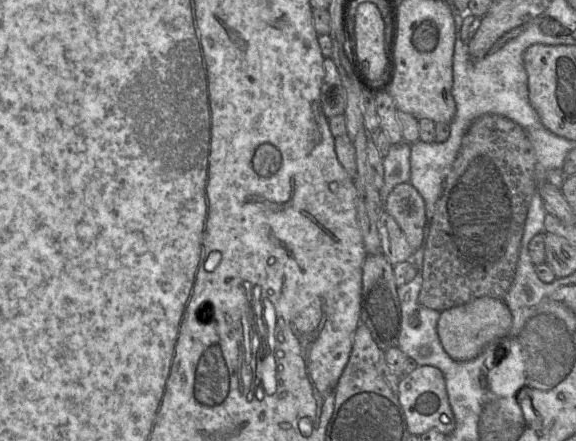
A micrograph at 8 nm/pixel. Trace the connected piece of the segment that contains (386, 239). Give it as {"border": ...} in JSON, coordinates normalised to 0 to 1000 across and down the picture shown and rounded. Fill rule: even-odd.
{"border":[[[663,481],[655,506],[661,544],[663,578],[684,603],[710,592],[719,565],[712,558],[686,497],[672,481]]]}

